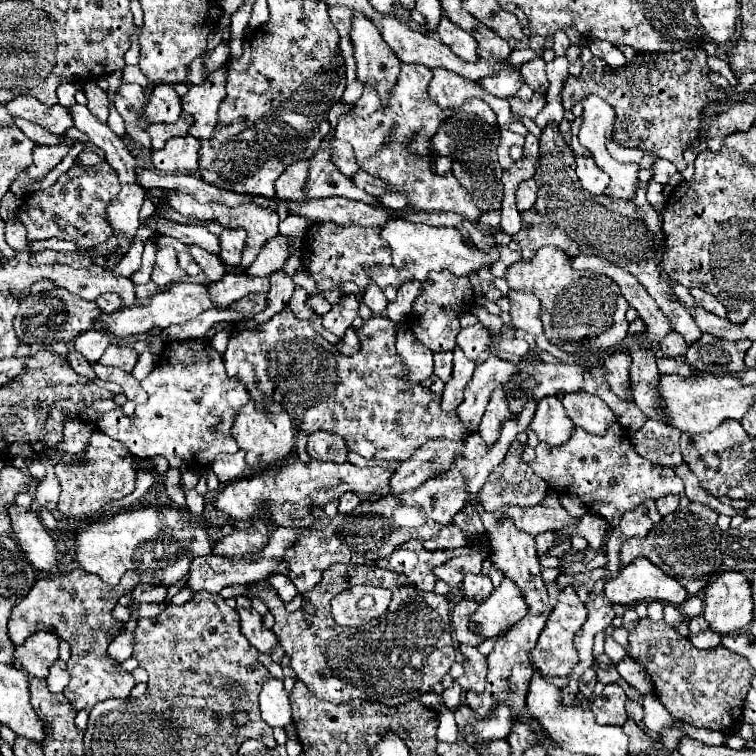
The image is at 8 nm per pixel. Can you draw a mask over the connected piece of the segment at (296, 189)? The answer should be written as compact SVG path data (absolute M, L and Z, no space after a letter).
M299 160L285 168L275 182L275 196L283 200L305 200L309 160Z

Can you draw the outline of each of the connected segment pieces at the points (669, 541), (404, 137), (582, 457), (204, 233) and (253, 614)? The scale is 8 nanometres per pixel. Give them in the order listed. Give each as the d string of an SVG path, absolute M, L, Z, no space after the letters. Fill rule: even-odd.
M691 504L689 508L679 508L671 512L663 520L681 520L681 524L655 524L645 538L625 540L621 548L621 560L629 564L637 556L645 556L657 568L679 580L679 584L689 592L689 596L695 596L721 570L721 550L719 550L721 528L717 526L717 512L701 504ZM695 526L699 532L691 530L685 532L685 528Z
M401 64L401 74L399 80L395 84L395 88L391 90L391 98L387 104L383 104L375 90L371 86L365 86L363 96L357 100L355 108L341 114L337 120L337 128L335 128L335 138L337 140L345 140L353 146L355 156L357 156L357 164L361 166L361 170L369 172L371 176L379 176L383 180L387 180L391 184L393 192L403 192L409 198L409 206L413 206L415 210L423 210L423 212L455 212L463 218L467 218L469 222L479 220L481 212L475 206L475 202L471 200L471 196L461 188L461 184L455 180L455 176L451 172L447 172L445 176L437 174L433 170L433 152L427 148L427 142L431 140L431 136L435 134L437 126L441 120L445 120L447 116L455 114L451 110L441 110L427 94L427 84L431 80L431 70L427 66L421 64Z
M619 424L607 428L603 436L575 428L565 444L549 446L539 442L535 454L531 468L537 476L547 480L559 494L577 494L591 514L605 518L611 526L617 526L627 510L637 508L645 500L683 492L683 480L671 468L641 458L633 448L627 430Z
M155 214L147 220L147 226L153 232L161 232L165 236L173 236L185 244L195 244L205 248L207 252L215 252L219 256L219 236L211 234L205 226L201 224L177 224L177 222L169 222L163 218L157 218Z
M247 608L239 610L239 614L241 614L241 632L247 638L247 642L259 652L271 652L273 646L277 644L277 636L273 636L273 632L263 626L257 610Z

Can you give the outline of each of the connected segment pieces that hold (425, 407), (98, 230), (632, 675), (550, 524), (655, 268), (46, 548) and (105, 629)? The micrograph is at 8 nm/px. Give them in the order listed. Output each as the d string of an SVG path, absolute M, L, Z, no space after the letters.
M283 310L283 312L275 314L269 322L257 324L255 328L241 328L241 330L237 330L235 334L231 334L229 346L227 346L225 354L223 354L223 360L225 360L227 372L231 372L231 376L243 380L243 384L247 386L247 390L249 390L249 394L251 394L251 400L255 400L255 404L257 404L259 410L265 408L265 406L263 406L263 400L265 400L265 398L269 398L269 400L273 400L273 402L277 402L277 404L283 404L283 410L285 410L291 418L301 420L299 426L301 426L301 430L303 430L307 436L313 434L313 432L317 432L317 430L335 432L335 434L343 436L349 451L359 452L359 454L361 454L363 458L367 458L367 460L371 460L371 458L407 460L407 458L411 458L413 452L415 452L417 448L421 448L429 438L461 440L461 438L467 436L467 428L459 422L457 414L455 414L455 412L443 412L443 410L441 410L441 406L439 406L441 398L433 396L429 388L425 388L425 386L421 386L421 384L417 384L417 382L405 380L405 370L407 370L407 368L405 368L401 356L395 352L395 324L393 324L389 318L383 318L383 316L373 316L373 318L369 318L369 320L367 320L367 326L363 326L363 328L359 330L359 340L361 340L361 350L359 350L359 354L355 354L355 356L351 356L351 358L349 358L349 356L343 356L343 354L339 354L339 352L335 350L333 344L329 344L321 334L317 334L317 332L313 330L313 326L311 326L309 320L299 320L299 318L295 318L295 314L293 314L291 310Z
M109 164L91 166L91 168L79 168L73 166L65 174L59 176L59 180L41 192L33 192L23 198L23 204L19 206L17 218L27 228L27 240L45 240L45 238L59 238L75 242L79 248L91 248L99 242L105 242L113 230L105 222L105 208L119 192L121 184Z
M625 656L625 658L617 664L617 670L619 670L619 674L621 674L633 688L637 688L641 694L651 694L651 692L653 692L651 678L647 676L645 668L643 668L637 660L631 660L629 656Z
M553 494L553 496L547 496L545 502L537 504L537 506L531 506L531 508L517 508L517 506L505 506L505 508L499 508L495 512L497 518L513 518L515 520L515 526L531 536L537 536L541 532L547 532L547 530L555 530L555 528L565 528L565 526L577 526L579 520L569 516L565 512L565 508L557 502L559 498Z
M547 124L539 138L539 158L535 180L539 184L539 198L535 206L521 214L523 224L515 242L521 244L521 250L539 250L545 244L563 248L565 254L595 254L605 260L611 260L615 266L621 266L633 274L653 296L665 316L671 320L673 330L679 332L687 344L693 344L701 338L701 330L685 304L675 296L673 288L661 278L665 236L661 216L649 206L645 192L647 184L639 182L635 190L635 200L611 200L607 194L591 196L581 188L579 178L575 176L575 156L569 144L565 144L557 124Z
M9 506L9 516L15 540L19 548L25 552L31 566L35 566L41 572L57 568L57 544L43 528L39 516L35 512L29 512L29 508L19 506Z
M73 570L71 574L37 580L29 590L27 598L23 598L11 612L9 636L15 646L23 644L25 638L37 630L55 632L59 638L69 642L71 657L67 666L71 679L63 694L75 706L75 710L95 706L97 702L107 698L127 698L131 688L135 686L133 676L129 672L117 670L113 666L115 662L105 656L111 642L109 630L119 630L123 626L111 616L111 610L121 596L129 594L135 588L135 584L139 584L139 576L135 572L127 572L127 576L123 576L121 584L115 588L103 584L99 576L91 576L83 570Z

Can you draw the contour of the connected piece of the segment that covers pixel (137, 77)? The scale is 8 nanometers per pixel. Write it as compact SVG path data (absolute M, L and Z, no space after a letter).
M125 66L121 83L136 83L143 88L149 86L149 80L140 72L140 68L136 66Z

